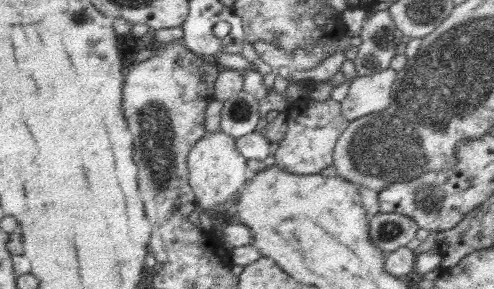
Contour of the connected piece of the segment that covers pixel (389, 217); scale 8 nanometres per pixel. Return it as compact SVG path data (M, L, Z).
M396 212L381 213L369 220L369 237L383 252L393 252L416 238L419 225L409 216Z

